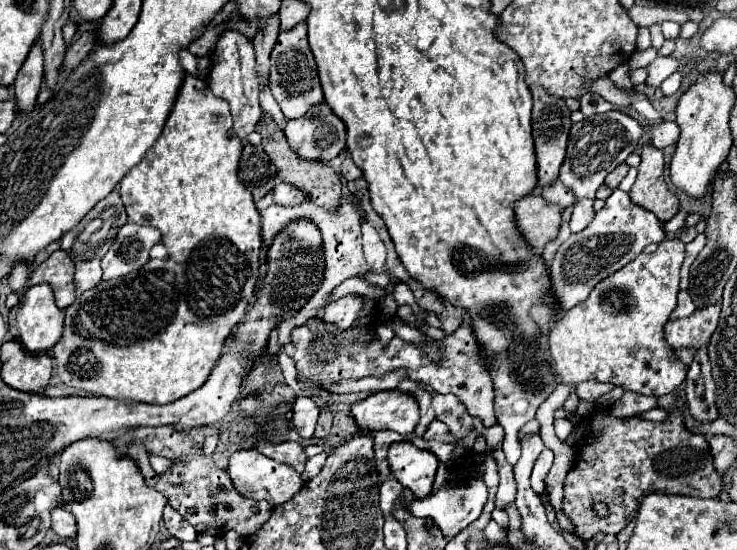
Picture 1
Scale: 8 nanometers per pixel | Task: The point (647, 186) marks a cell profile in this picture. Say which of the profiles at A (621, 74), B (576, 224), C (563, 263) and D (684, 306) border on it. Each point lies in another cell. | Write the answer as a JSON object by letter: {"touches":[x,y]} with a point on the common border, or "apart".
{"A":"apart","B":"apart","C":{"touches":[645,208]},"D":"apart"}

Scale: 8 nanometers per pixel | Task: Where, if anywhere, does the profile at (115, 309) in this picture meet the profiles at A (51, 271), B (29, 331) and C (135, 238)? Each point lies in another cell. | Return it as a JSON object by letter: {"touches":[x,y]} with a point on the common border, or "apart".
{"A":{"touches":[73,302]},"B":{"touches":[62,333]},"C":{"touches":[149,225]}}

